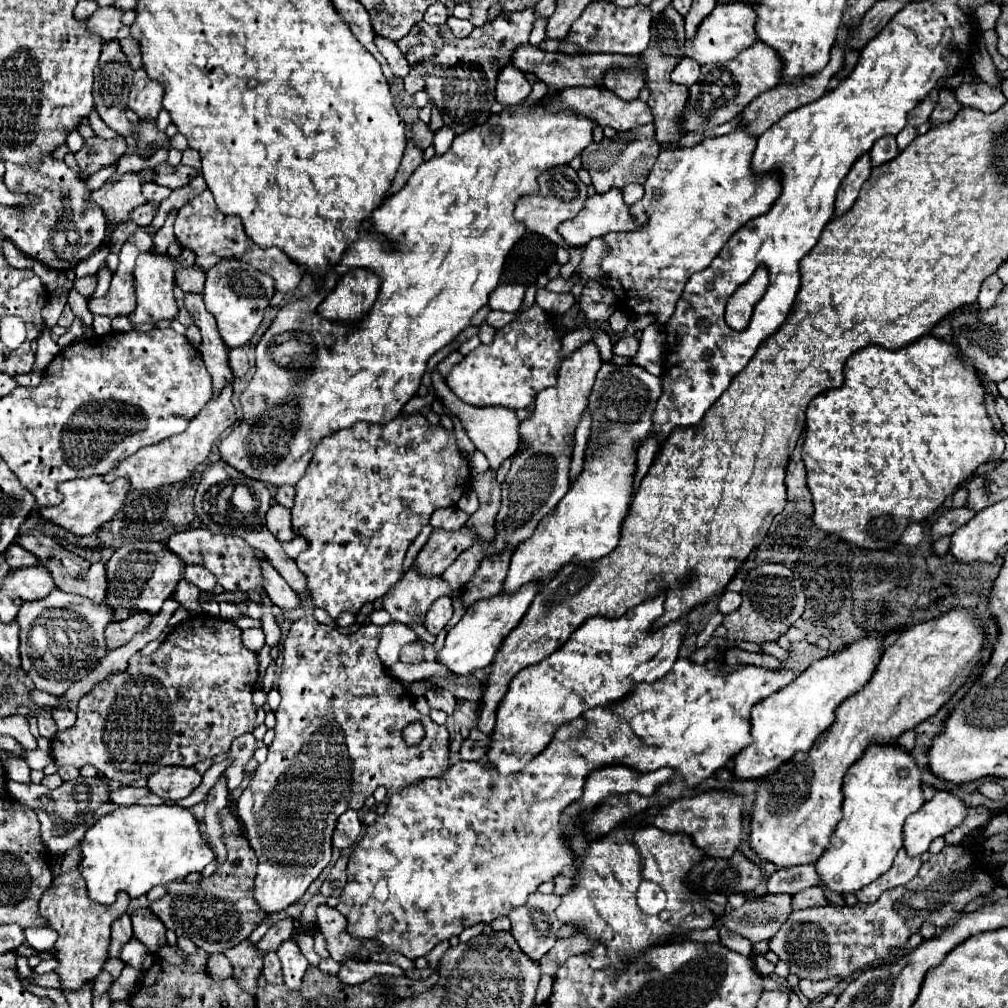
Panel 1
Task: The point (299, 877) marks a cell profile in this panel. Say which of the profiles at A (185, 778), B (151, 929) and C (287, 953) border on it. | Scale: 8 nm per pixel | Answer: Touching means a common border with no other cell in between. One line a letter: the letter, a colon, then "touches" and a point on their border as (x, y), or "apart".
A: apart
B: apart
C: apart

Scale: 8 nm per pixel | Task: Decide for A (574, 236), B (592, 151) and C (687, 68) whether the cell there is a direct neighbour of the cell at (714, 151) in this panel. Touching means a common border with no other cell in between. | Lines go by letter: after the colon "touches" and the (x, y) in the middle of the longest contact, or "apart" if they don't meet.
A: touches (627, 231)
B: touches (651, 168)
C: apart

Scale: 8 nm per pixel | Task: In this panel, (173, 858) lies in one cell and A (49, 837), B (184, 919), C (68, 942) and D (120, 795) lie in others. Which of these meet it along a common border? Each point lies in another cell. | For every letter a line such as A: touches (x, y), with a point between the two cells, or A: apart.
A: touches (86, 833)
B: touches (162, 884)
C: touches (97, 901)
D: touches (127, 805)

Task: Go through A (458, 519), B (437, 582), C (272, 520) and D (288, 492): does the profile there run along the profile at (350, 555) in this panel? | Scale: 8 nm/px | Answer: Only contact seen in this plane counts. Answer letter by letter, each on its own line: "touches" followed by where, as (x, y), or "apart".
A: touches (439, 508)
B: touches (392, 585)
C: touches (291, 522)
D: touches (294, 497)

